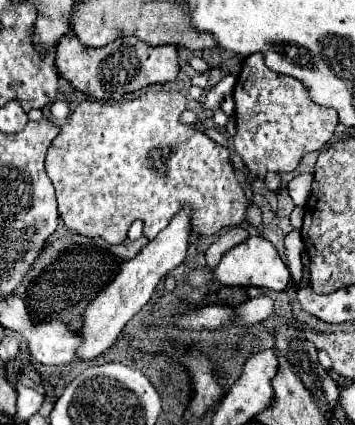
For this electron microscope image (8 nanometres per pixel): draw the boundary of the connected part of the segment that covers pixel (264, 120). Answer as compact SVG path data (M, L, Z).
M253 54L243 62L235 90L235 152L241 156L251 178L265 180L267 174L295 172L307 152L321 150L339 124L337 110L313 104L309 90L293 76L281 76L265 66L261 54Z

